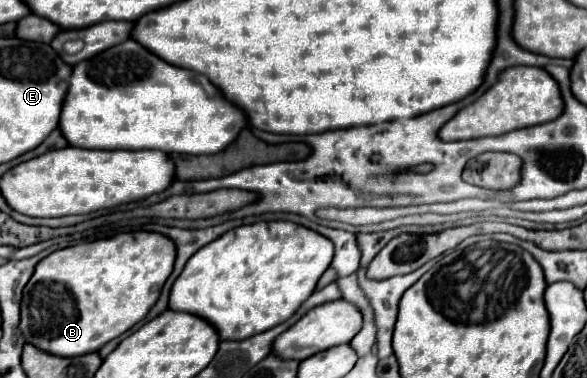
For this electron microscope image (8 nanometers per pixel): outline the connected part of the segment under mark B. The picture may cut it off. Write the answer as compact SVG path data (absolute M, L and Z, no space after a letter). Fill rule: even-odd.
M147 231L121 233L109 239L79 243L53 251L37 263L33 277L23 289L19 331L25 343L31 343L55 357L79 357L99 351L105 343L131 329L149 313L161 293L163 283L173 271L173 261L175 245L171 245L171 239Z

